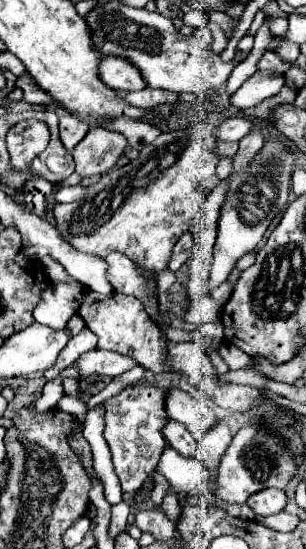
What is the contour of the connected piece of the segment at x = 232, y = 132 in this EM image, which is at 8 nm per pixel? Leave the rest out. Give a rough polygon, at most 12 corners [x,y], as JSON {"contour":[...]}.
{"contour":[[245,116],[225,118],[215,130],[221,142],[239,142],[253,122]]}

